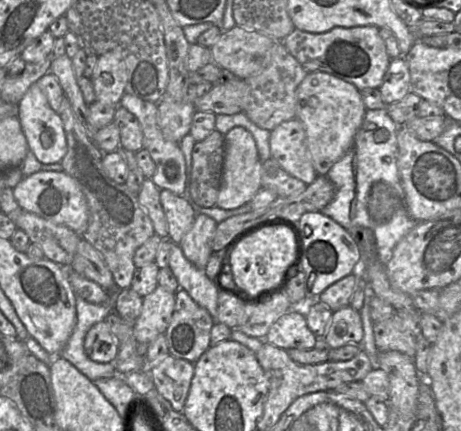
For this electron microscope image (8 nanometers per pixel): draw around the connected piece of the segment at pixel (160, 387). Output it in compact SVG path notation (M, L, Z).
M168 356L144 373L149 374L153 389L168 400L174 410L182 412L194 375L194 363Z

